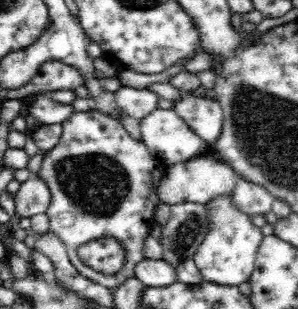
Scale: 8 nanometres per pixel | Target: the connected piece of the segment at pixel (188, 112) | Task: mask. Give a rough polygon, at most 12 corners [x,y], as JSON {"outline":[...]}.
{"outline":[[183,93],[175,111],[204,140],[223,132],[217,100]]}

